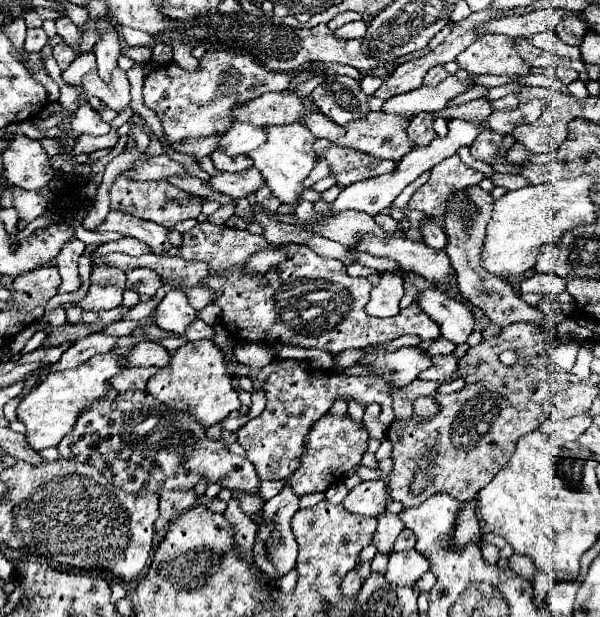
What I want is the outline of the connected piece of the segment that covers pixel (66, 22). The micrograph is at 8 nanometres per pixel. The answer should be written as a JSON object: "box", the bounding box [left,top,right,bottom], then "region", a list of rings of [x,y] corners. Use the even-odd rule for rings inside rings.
{"box":[56,17,80,47],"region":[[[58,17],[56,19],[56,33],[62,37],[64,43],[68,43],[70,47],[74,47],[80,39],[80,29],[68,19],[68,17]]]}

